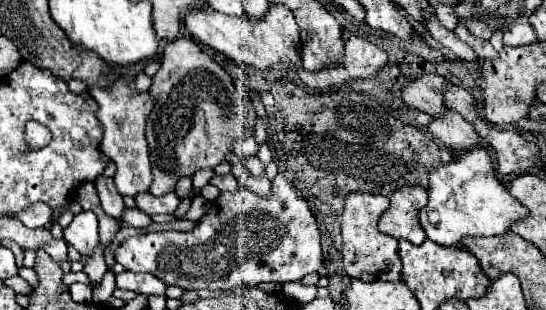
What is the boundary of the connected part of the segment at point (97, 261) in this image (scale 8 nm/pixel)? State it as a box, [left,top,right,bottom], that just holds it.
[84,243,108,283]

